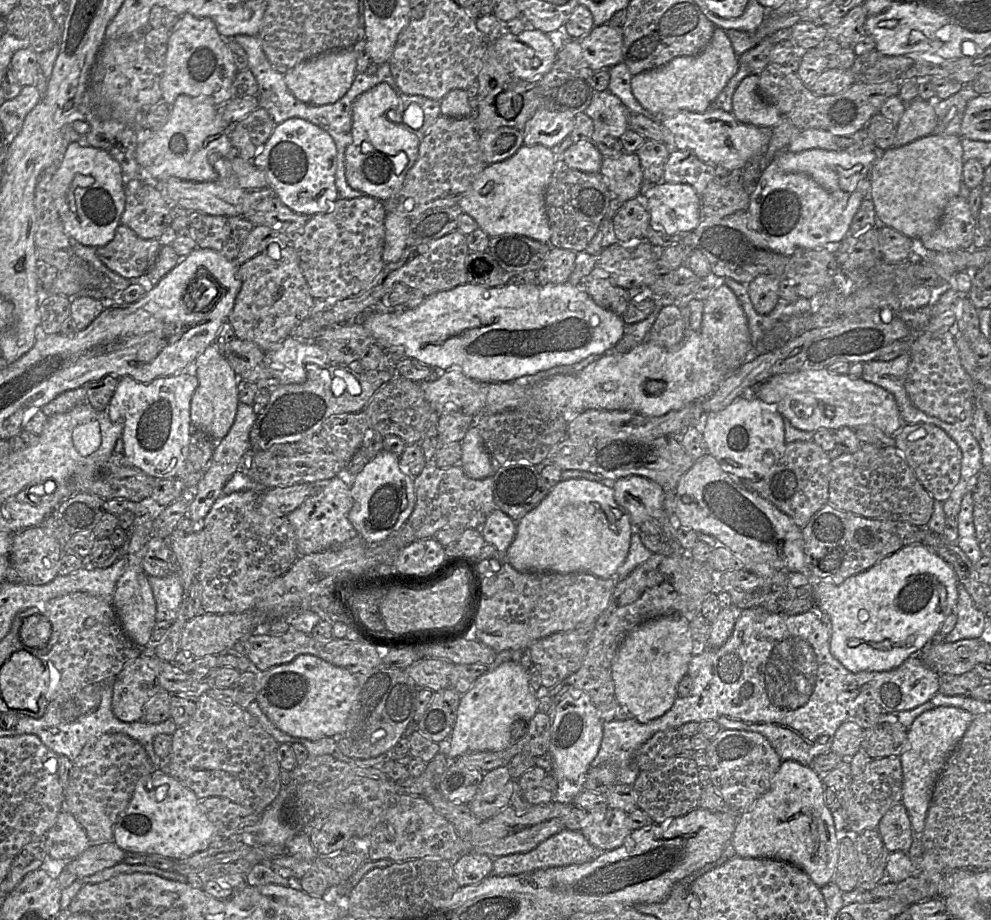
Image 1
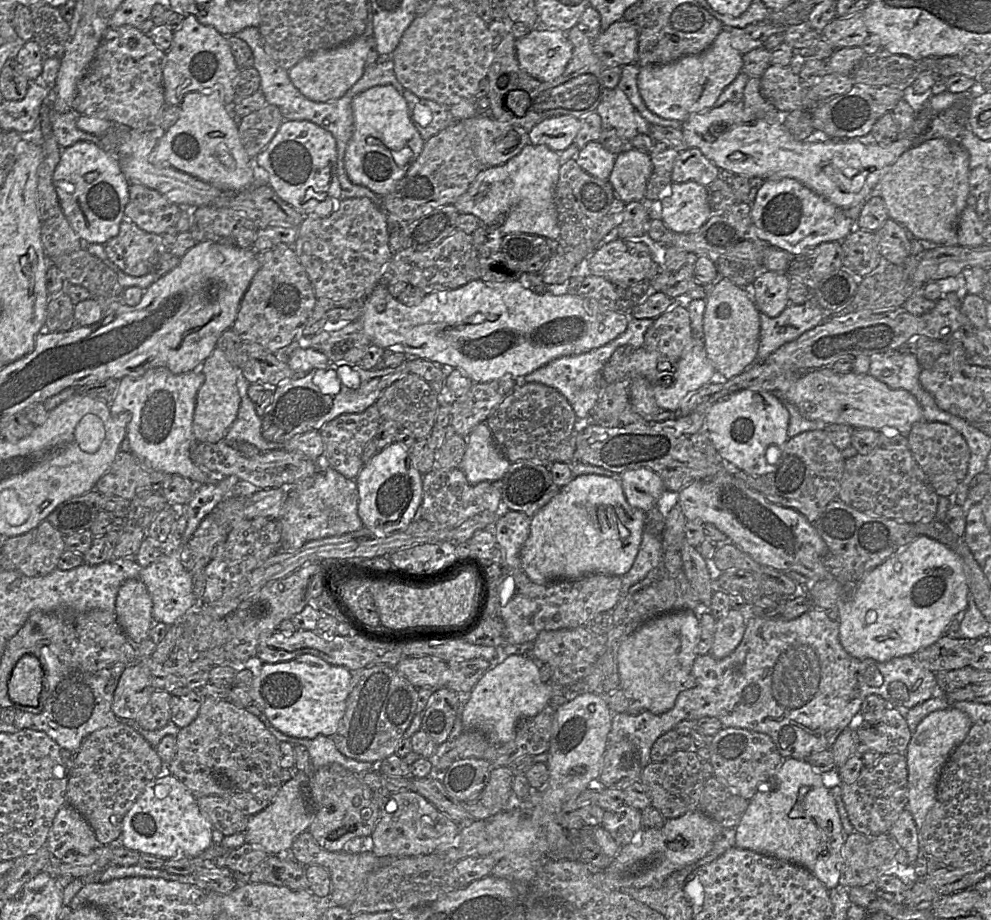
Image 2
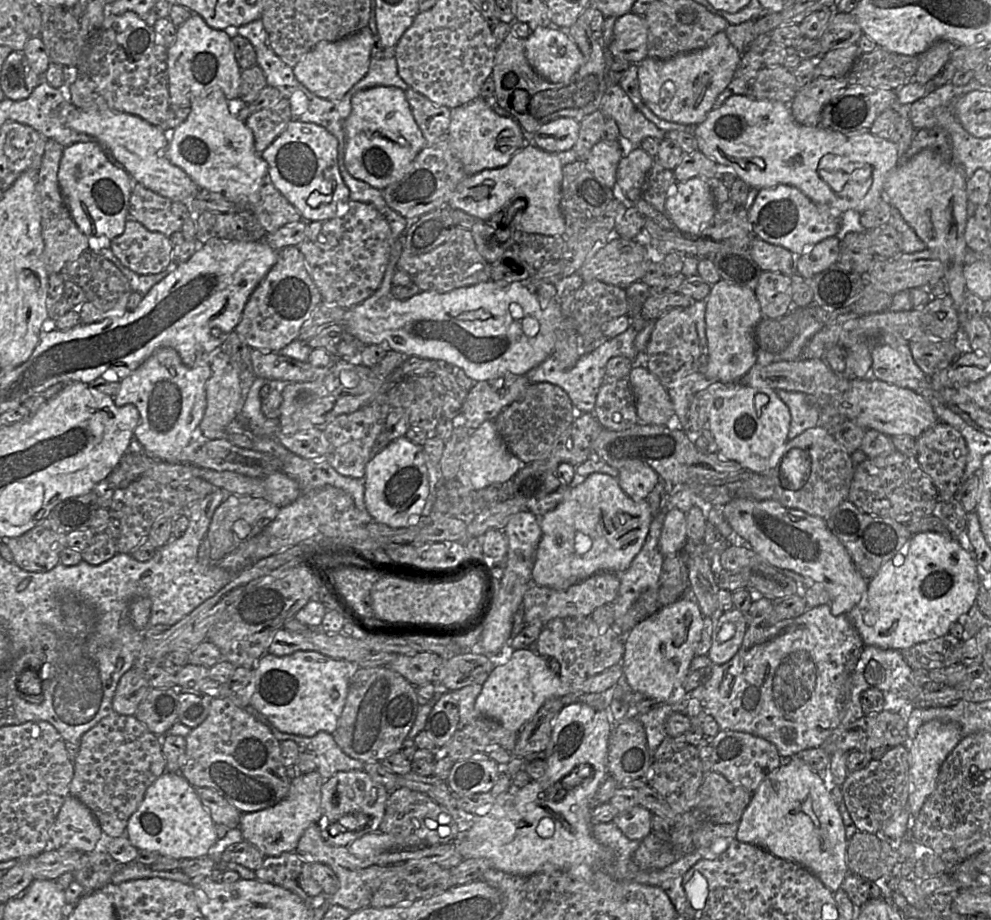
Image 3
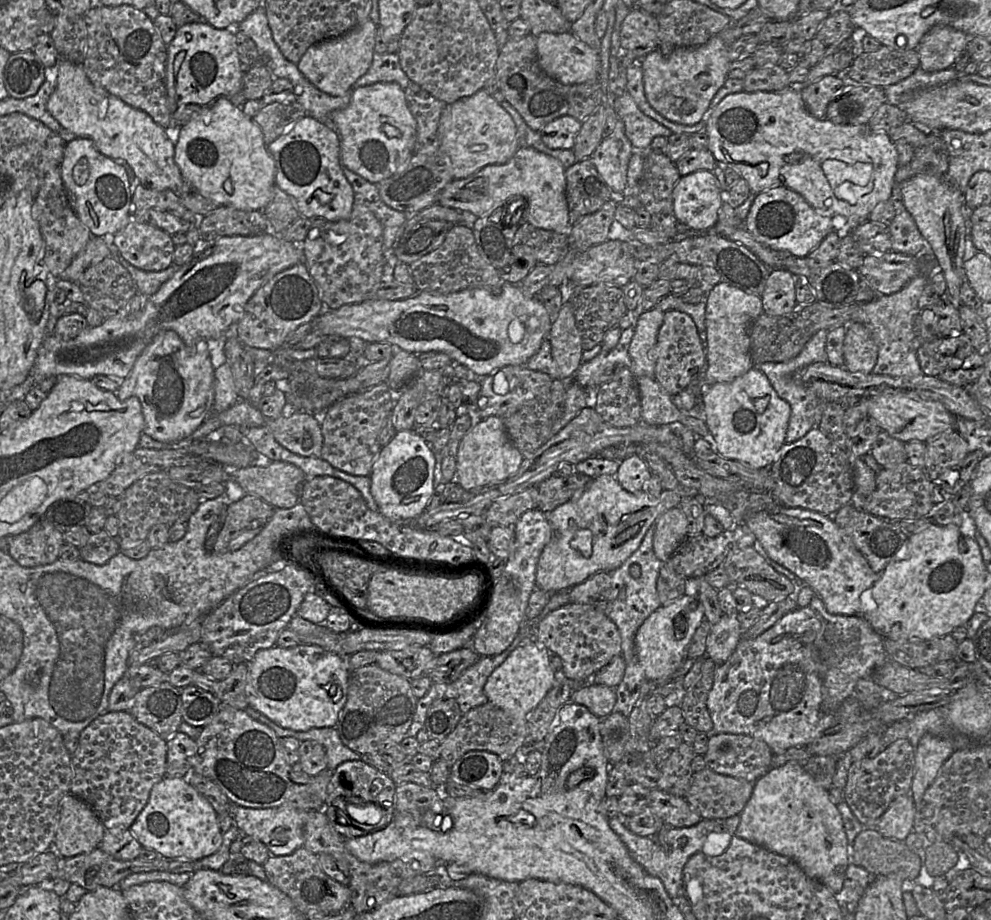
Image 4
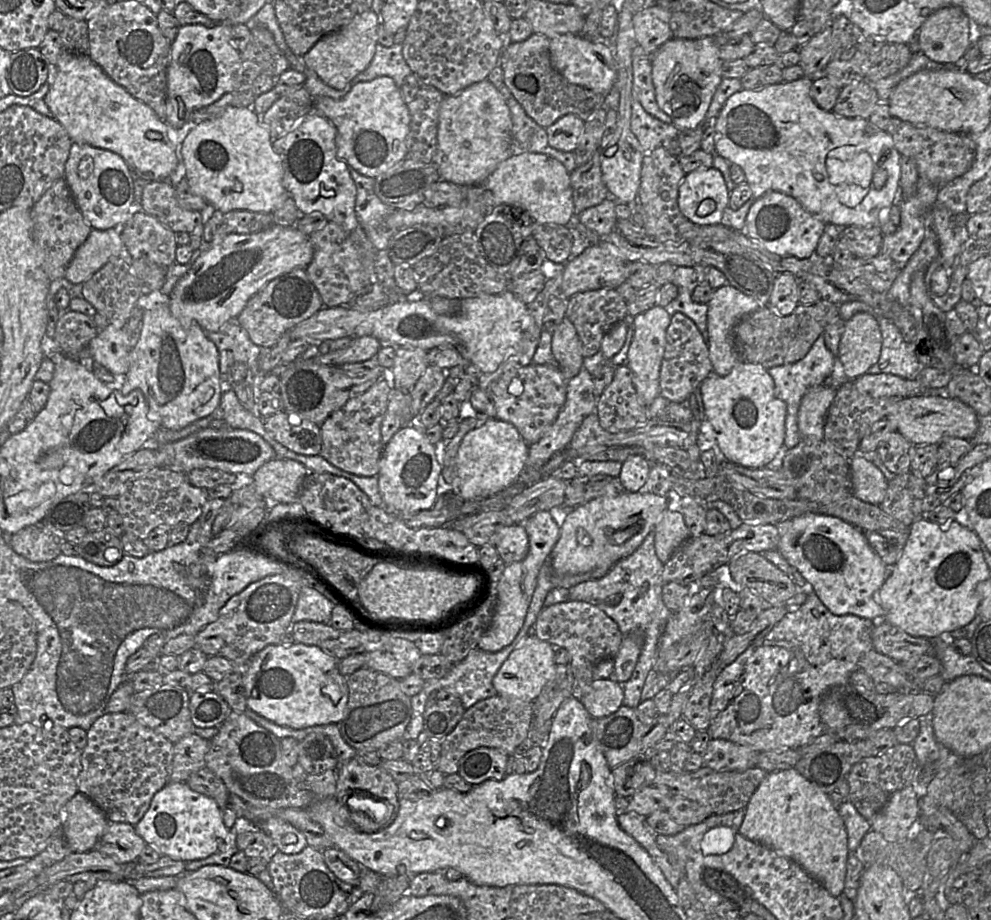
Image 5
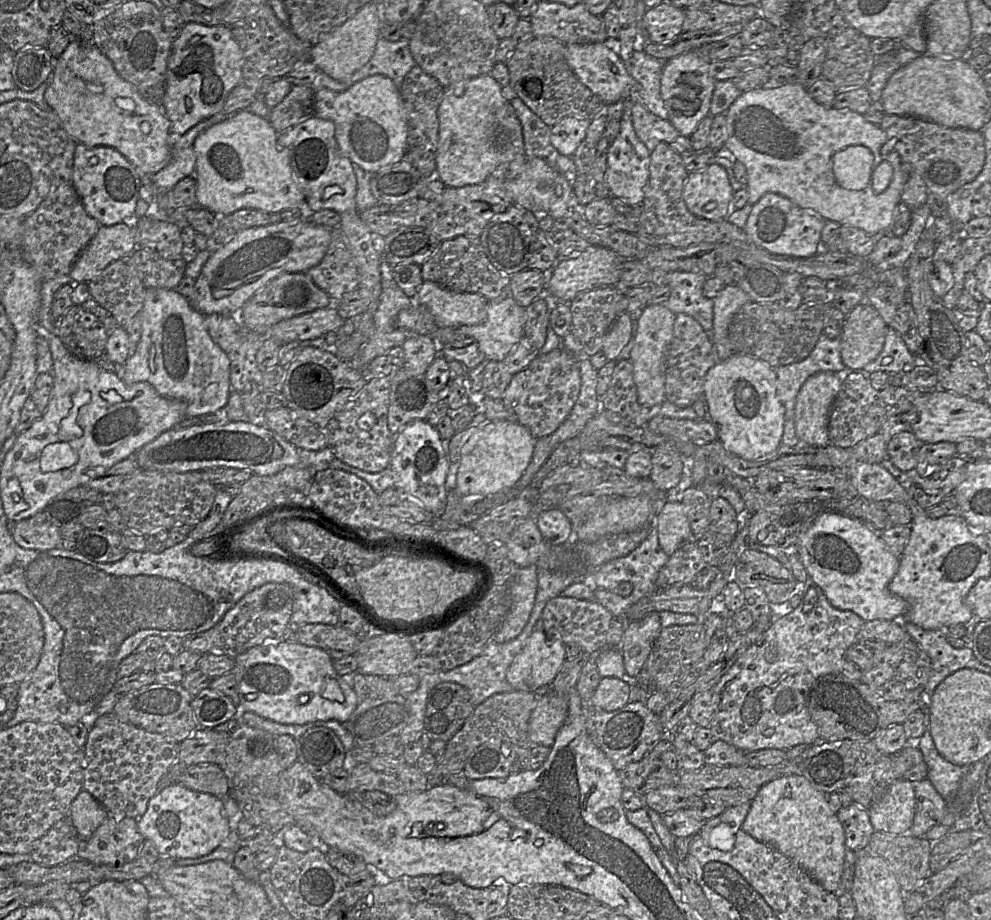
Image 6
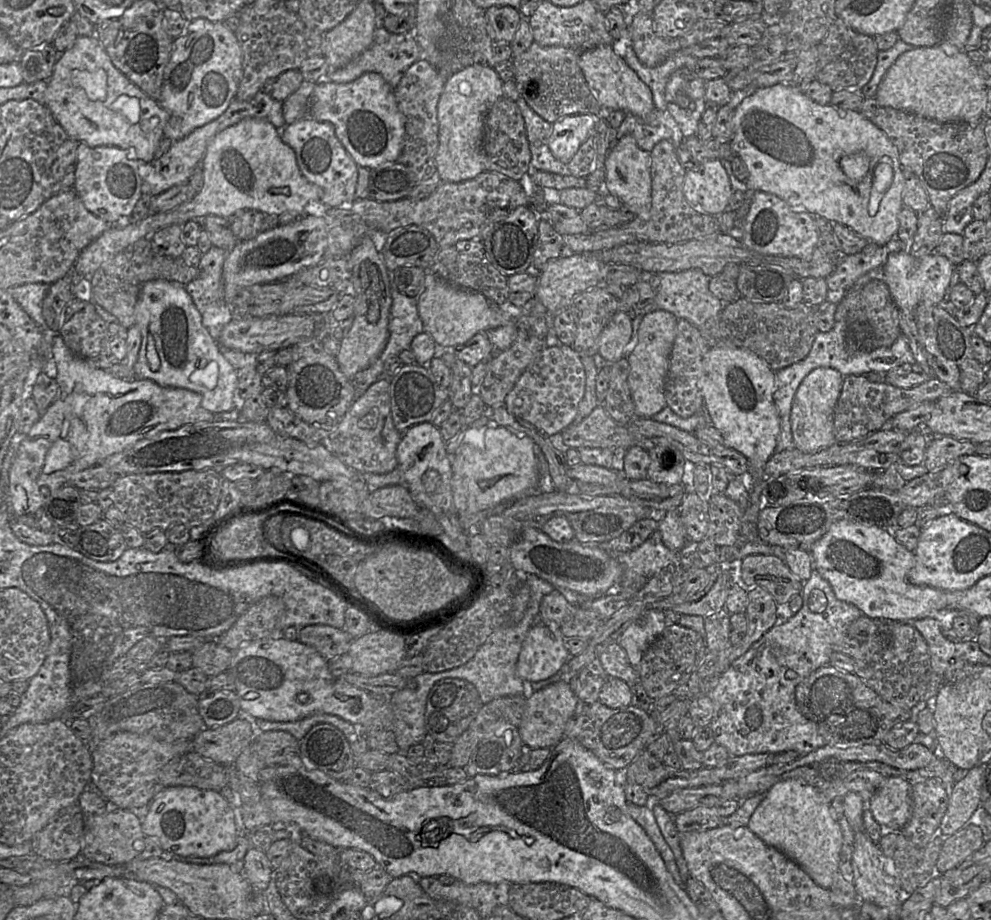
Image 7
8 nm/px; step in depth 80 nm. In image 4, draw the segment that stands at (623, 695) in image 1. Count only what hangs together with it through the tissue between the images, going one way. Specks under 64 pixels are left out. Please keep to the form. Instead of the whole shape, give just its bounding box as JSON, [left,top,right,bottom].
[635,595,705,685]

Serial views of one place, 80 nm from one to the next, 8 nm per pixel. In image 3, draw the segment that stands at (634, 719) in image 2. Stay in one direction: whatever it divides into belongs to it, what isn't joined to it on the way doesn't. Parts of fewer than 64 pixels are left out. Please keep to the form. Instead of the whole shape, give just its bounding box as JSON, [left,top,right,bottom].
[628,604,930,759]

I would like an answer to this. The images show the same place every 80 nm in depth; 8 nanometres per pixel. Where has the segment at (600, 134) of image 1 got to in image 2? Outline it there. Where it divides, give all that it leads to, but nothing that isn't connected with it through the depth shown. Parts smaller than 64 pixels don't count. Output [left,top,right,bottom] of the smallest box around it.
[596,88,649,141]

